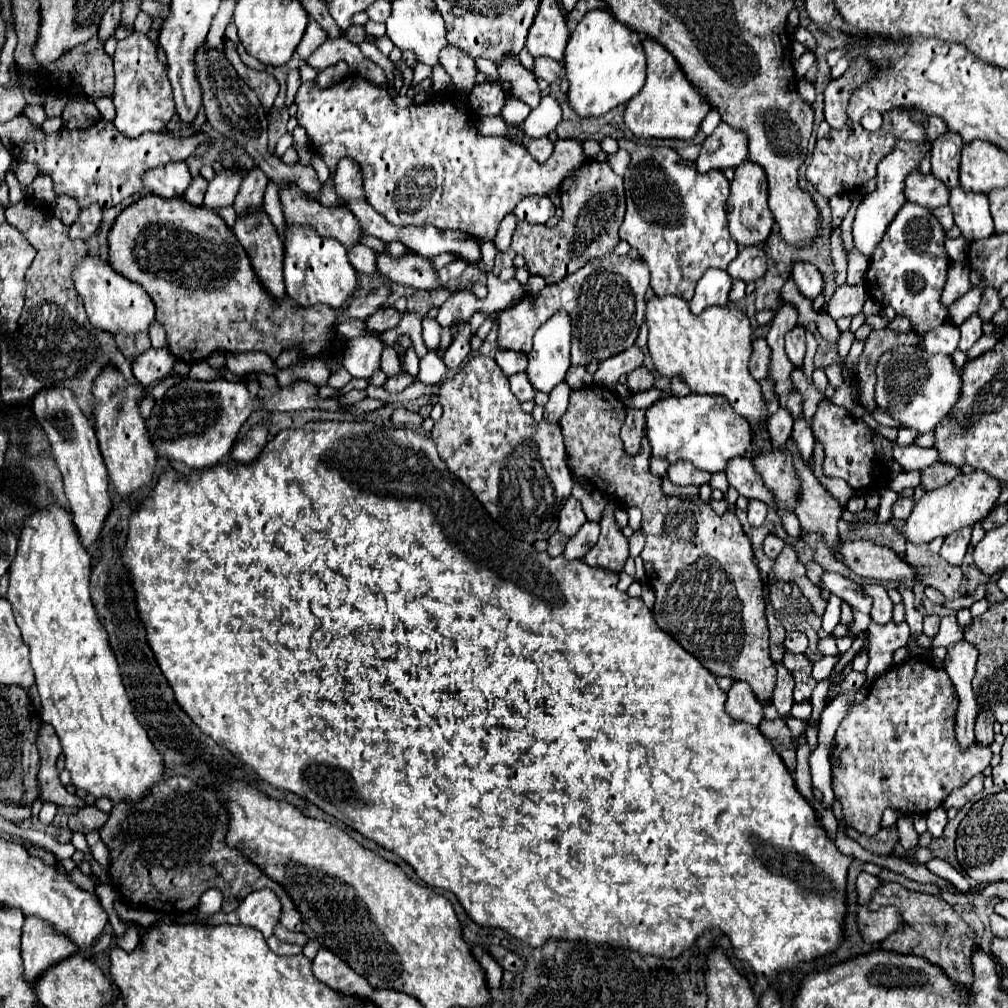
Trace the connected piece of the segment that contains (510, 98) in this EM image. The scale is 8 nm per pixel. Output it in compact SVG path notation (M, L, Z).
M503 82L503 92L507 96L505 100L505 106L501 110L501 118L509 124L509 126L517 126L517 124L523 124L523 120L527 118L527 114L531 112L529 106L525 106L524 102L521 102L515 94L513 94L513 86L511 82Z

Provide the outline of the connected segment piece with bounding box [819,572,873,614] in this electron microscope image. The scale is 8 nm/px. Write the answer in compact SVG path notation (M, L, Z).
M823 572L821 576L821 582L819 582L819 588L821 590L829 590L833 592L835 596L839 596L841 600L849 602L853 608L869 614L871 612L871 596L867 596L853 580L841 576L841 574L835 574L835 572Z

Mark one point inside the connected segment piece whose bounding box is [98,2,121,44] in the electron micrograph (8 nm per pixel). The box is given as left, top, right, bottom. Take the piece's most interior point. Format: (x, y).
(109, 20)

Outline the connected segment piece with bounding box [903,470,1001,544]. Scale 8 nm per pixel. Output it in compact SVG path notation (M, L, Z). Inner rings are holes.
M973 470L973 472L961 474L951 484L929 490L921 496L919 502L915 504L911 516L905 522L903 532L909 542L925 544L937 536L947 536L963 526L973 526L975 522L983 520L993 510L999 494L1001 494L1001 484L987 472Z

